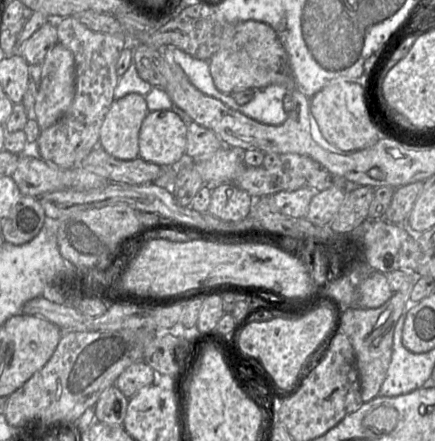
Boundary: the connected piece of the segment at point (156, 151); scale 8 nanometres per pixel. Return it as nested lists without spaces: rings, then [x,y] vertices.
[[[171,110],[148,112],[139,132],[139,157],[161,167],[180,165],[187,144],[187,125]]]

